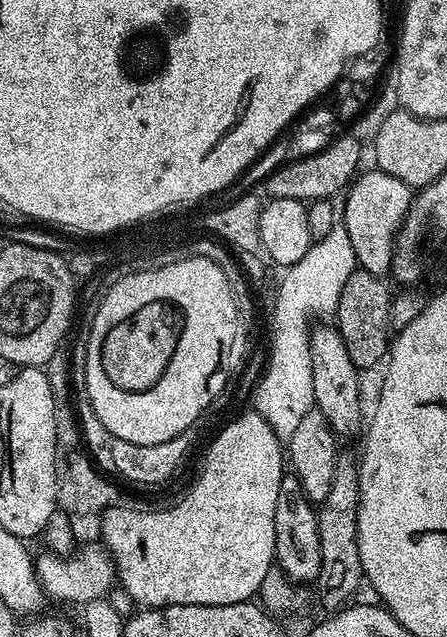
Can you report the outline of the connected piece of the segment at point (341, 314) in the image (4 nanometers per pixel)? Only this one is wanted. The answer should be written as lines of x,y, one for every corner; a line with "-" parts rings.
363,269
353,270
352,273
342,282
342,293
334,312
334,326
346,345
346,353
350,353
350,361
354,361
361,372
367,373
371,367
379,368
390,350
388,326
394,323
394,295
388,292
381,276

